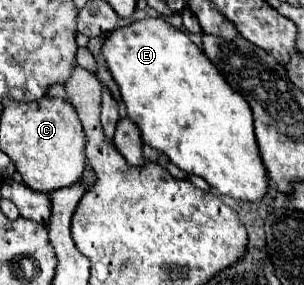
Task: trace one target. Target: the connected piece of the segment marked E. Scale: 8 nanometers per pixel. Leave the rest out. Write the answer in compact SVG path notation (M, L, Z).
M161 17L141 19L111 31L103 41L101 57L105 59L105 65L121 91L127 117L139 127L143 143L165 153L171 163L175 163L185 173L203 177L221 195L243 201L263 199L267 193L267 173L253 135L251 107L225 83L217 67L213 67L205 53L187 37L187 33Z

